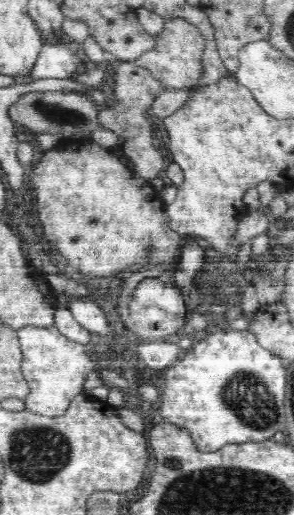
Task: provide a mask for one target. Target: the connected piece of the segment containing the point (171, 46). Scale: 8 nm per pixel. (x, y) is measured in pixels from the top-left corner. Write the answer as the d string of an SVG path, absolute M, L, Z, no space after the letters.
M165 19L163 31L155 36L156 44L153 49L143 52L134 59L134 62L148 69L163 87L169 89L194 89L203 73L201 57L206 47L205 38L200 29L183 19Z

